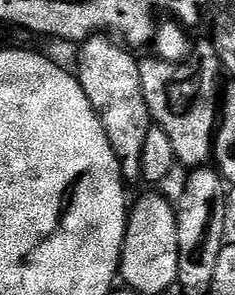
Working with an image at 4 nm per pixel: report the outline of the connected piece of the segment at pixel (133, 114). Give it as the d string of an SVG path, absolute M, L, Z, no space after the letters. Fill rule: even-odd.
M103 33L85 38L79 47L80 53L80 87L86 92L86 100L94 108L102 128L106 132L106 140L110 140L110 148L120 165L120 174L125 183L141 181L142 147L146 144L146 136L154 128L150 108L146 108L146 100L142 96L142 80L140 79L140 63L137 55L129 47L121 44L115 37Z

